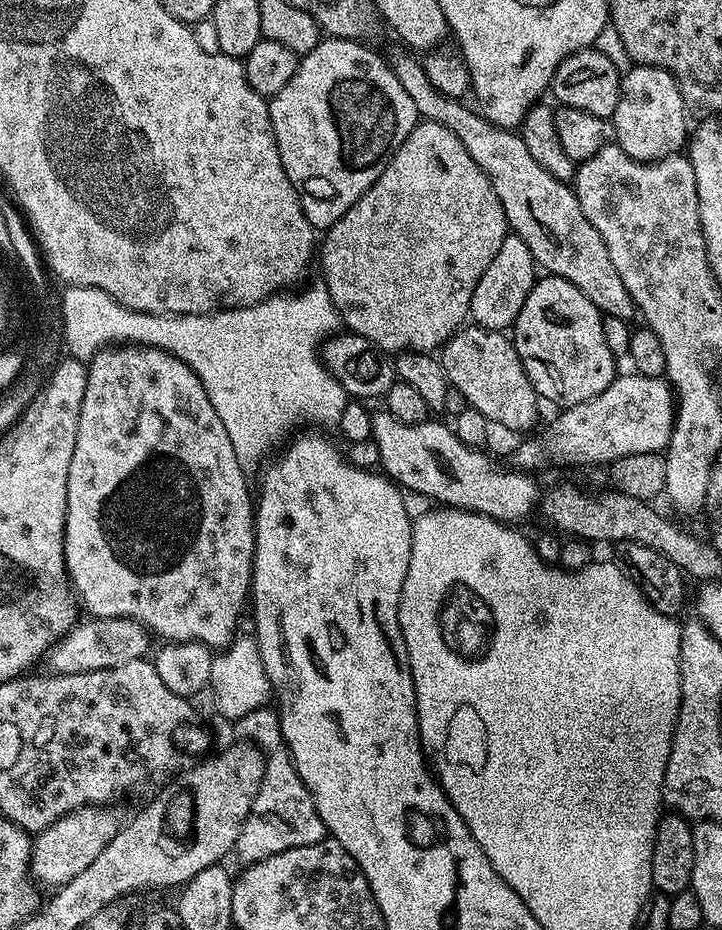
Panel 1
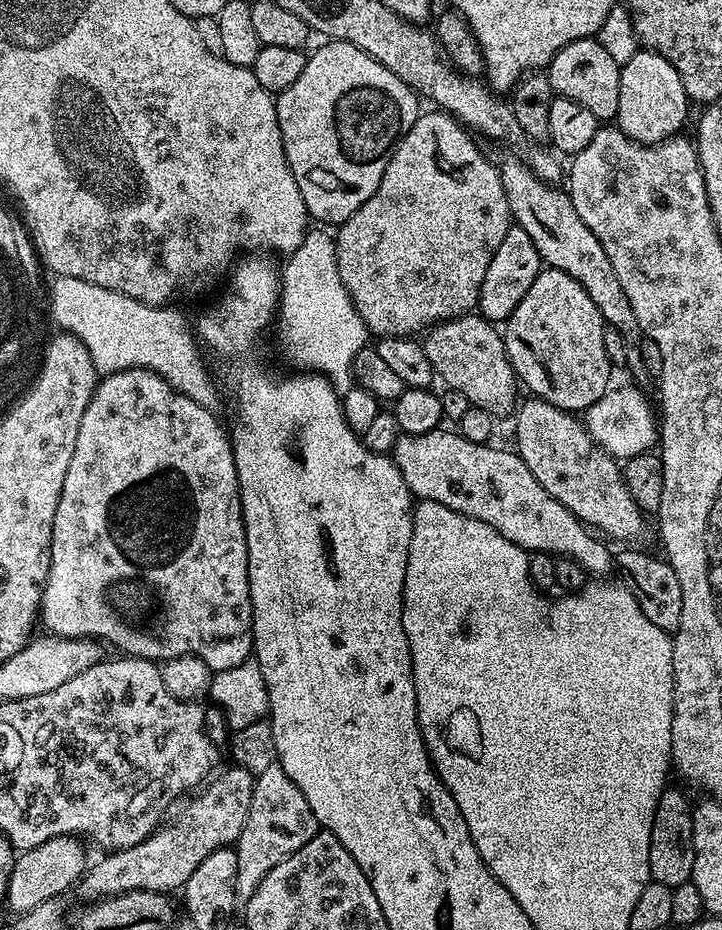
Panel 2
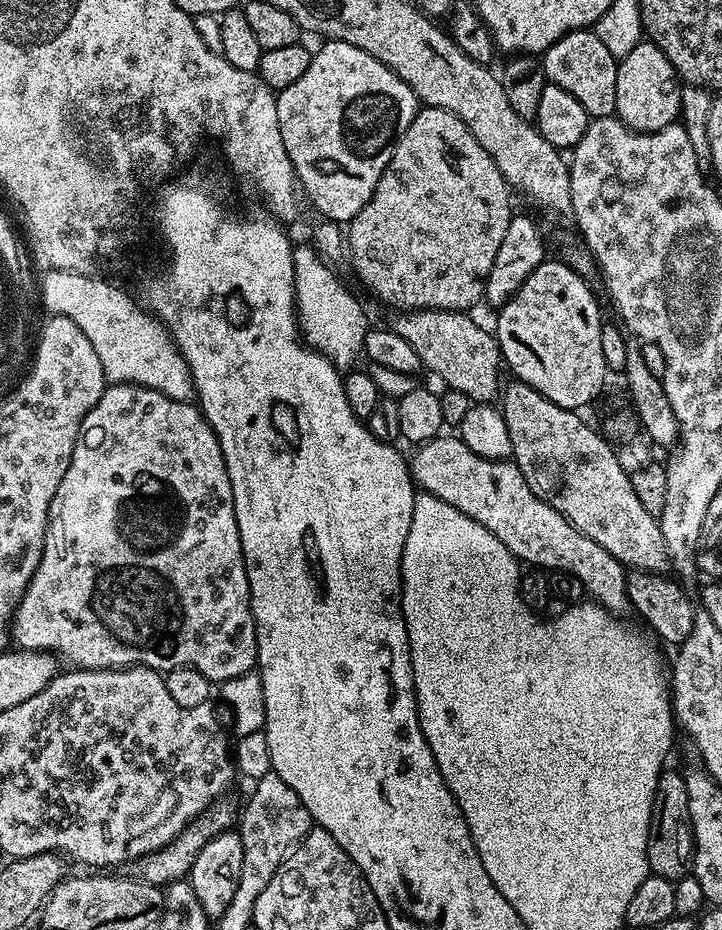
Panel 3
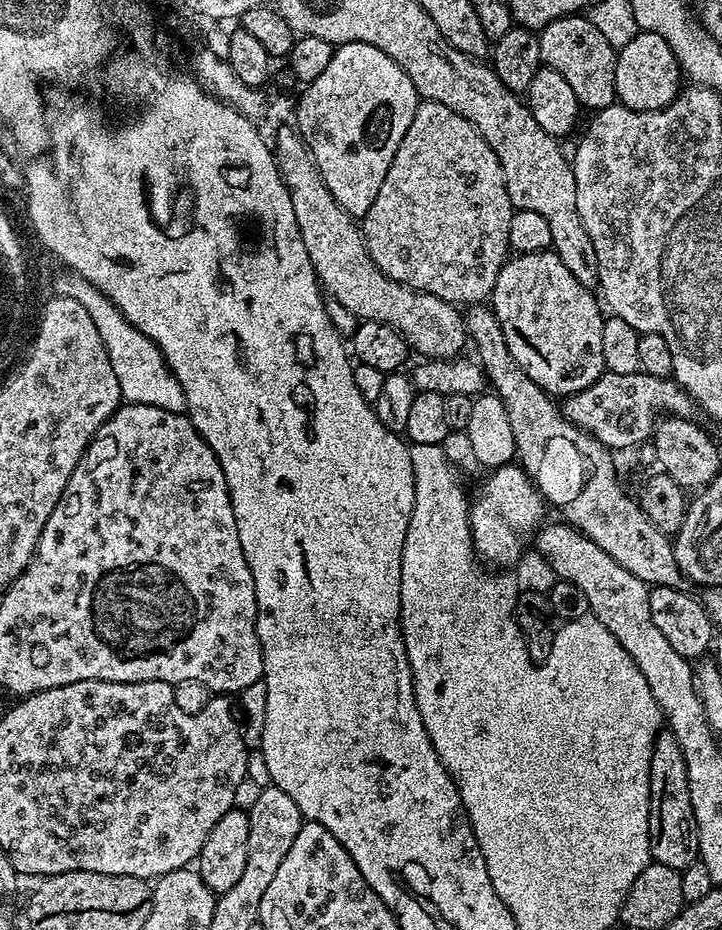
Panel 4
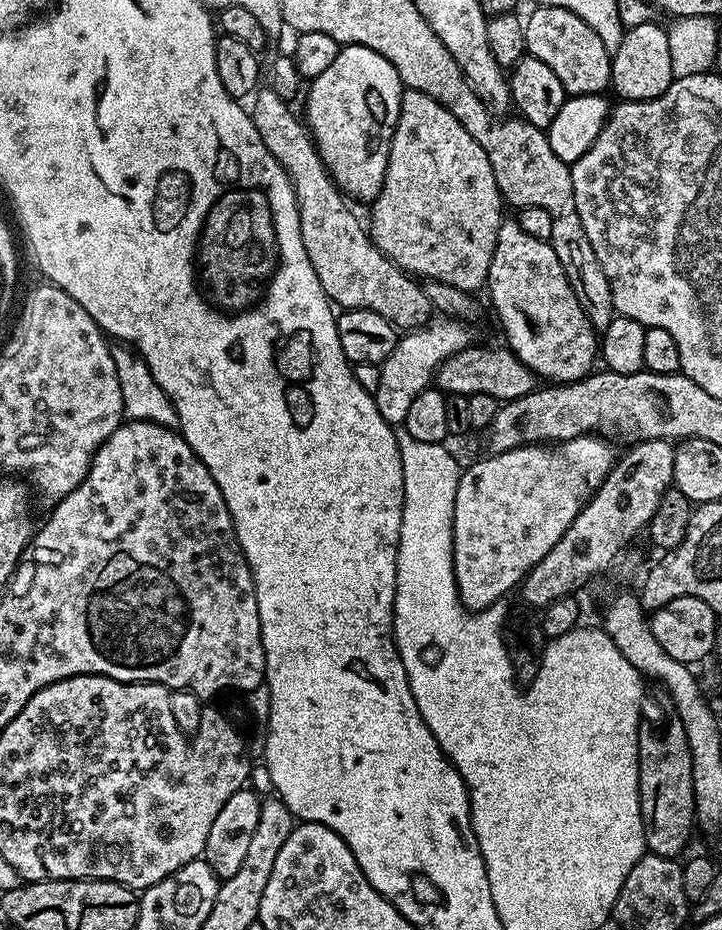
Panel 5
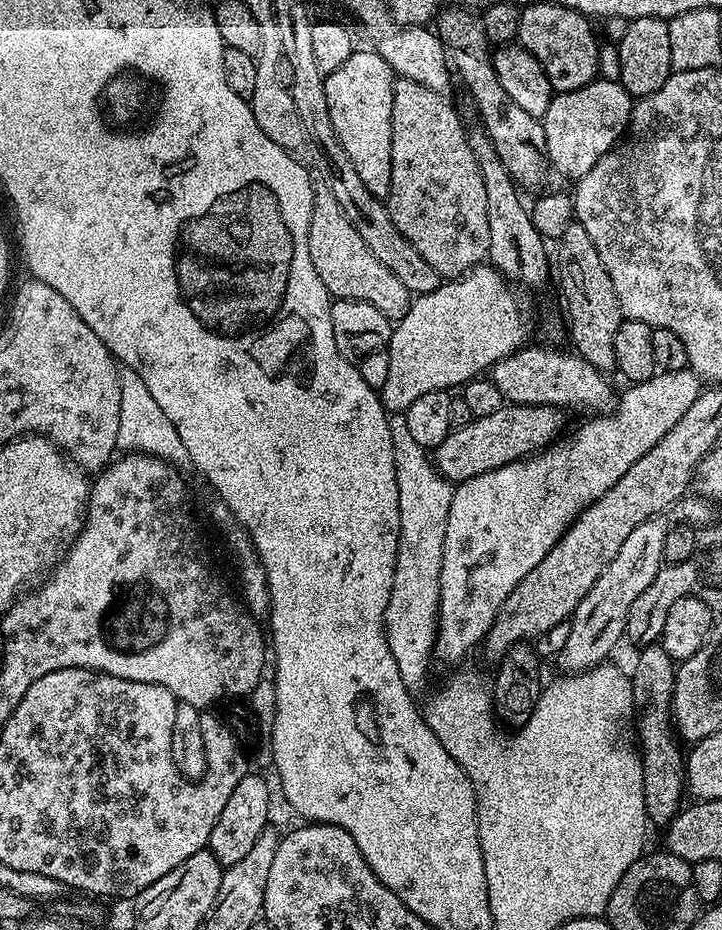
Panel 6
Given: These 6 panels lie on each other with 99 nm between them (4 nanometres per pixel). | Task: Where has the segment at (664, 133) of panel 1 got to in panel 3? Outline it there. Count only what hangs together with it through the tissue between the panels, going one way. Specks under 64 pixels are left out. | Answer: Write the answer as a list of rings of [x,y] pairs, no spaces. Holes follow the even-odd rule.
[[[642,42],[630,50],[630,54],[619,57],[618,86],[616,87],[615,115],[633,132],[657,132],[667,124],[677,123],[680,112],[681,81],[674,66],[662,54],[657,44]]]

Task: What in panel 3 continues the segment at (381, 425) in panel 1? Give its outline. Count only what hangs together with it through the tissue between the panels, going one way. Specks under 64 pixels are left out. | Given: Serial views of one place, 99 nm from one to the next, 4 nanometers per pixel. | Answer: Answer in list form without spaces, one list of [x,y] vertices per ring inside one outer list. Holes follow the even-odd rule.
[[[448,435],[427,440],[415,449],[416,457],[411,457],[413,481],[423,491],[442,498],[442,502],[450,502],[450,506],[486,526],[525,565],[541,564],[544,570],[574,574],[574,578],[582,581],[585,593],[613,614],[623,613],[623,608],[629,607],[625,565],[602,550],[598,542],[586,538],[554,506],[537,498],[526,478],[522,478],[522,470],[511,459],[484,458],[474,454],[455,435]]]

